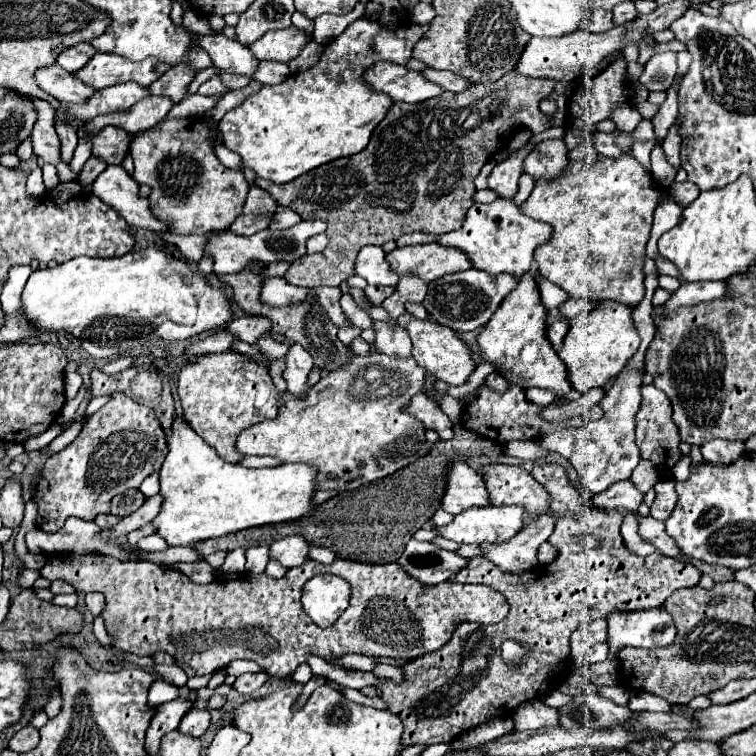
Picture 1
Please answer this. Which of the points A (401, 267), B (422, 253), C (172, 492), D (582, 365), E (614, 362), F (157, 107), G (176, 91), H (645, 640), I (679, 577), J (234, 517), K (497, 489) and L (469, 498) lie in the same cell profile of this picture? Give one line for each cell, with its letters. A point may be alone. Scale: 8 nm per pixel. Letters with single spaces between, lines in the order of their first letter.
A B
C J
D E
F
G
H
I
K
L

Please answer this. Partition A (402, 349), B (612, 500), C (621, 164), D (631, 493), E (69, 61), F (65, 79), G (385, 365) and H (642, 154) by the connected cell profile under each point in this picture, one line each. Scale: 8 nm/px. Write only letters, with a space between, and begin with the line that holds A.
A
B D
C
E
F
G
H

